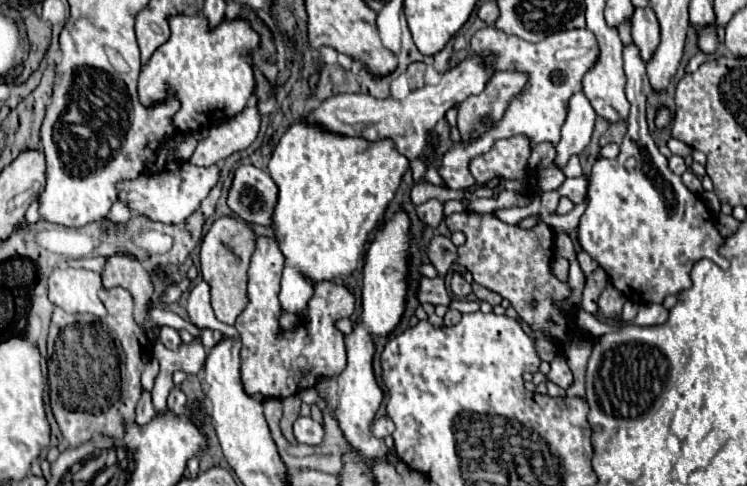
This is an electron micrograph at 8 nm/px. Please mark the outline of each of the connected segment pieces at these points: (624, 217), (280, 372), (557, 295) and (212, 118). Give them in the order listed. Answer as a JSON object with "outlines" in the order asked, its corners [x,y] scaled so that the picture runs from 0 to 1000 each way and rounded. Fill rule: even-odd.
{"outlines":[[[[845,86],[834,99],[834,119],[839,152],[837,189],[845,214],[842,259],[829,300],[829,321],[794,337],[786,395],[788,420],[775,449],[772,502],[813,560],[818,584],[845,621],[885,626],[896,605],[909,605],[925,588],[922,560],[933,535],[949,531],[965,551],[973,551],[976,539],[963,523],[971,490],[960,473],[957,444],[941,407],[928,399],[912,374],[912,362],[896,350],[893,325],[869,280],[863,206],[871,173],[855,99]]],[[[347,486],[341,519],[336,527],[336,556],[331,580],[333,630],[320,646],[315,675],[323,687],[323,782],[336,815],[352,819],[384,819],[406,798],[414,798],[430,774],[456,770],[465,753],[465,720],[459,712],[459,687],[448,675],[454,654],[470,650],[475,634],[475,609],[467,593],[448,580],[427,580],[422,605],[411,630],[414,654],[390,683],[373,683],[373,572],[379,556],[379,523],[360,486]]],[[[617,436],[604,440],[598,449],[598,465],[604,477],[617,473],[625,486],[625,498],[614,506],[612,539],[633,564],[636,580],[679,613],[700,663],[705,663],[714,679],[732,679],[746,712],[756,712],[770,695],[783,695],[770,658],[743,630],[743,621],[759,613],[764,597],[759,580],[748,580],[738,560],[740,473],[732,461],[722,461],[714,473],[697,473],[665,453],[660,440]],[[711,621],[716,621],[716,630],[711,630]]],[[[264,29],[264,33],[232,33],[226,41],[226,58],[229,58],[229,78],[202,115],[202,128],[189,144],[183,173],[189,214],[199,222],[205,214],[221,210],[224,198],[234,193],[237,206],[242,210],[242,222],[232,239],[232,259],[242,276],[258,276],[266,272],[269,263],[277,267],[290,251],[320,235],[328,222],[341,181],[339,144],[331,128],[331,107],[347,95],[347,74],[336,62],[336,53],[328,41],[312,41],[307,49],[299,45],[290,58],[280,62],[277,41]]]]}

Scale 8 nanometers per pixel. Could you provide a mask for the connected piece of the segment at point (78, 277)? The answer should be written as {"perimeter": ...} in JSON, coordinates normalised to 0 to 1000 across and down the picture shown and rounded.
{"perimeter":[[[76,551],[71,556],[71,564],[66,568],[66,617],[74,630],[82,630],[90,642],[119,642],[127,646],[133,654],[141,650],[141,630],[133,613],[133,601],[138,593],[135,580],[135,564],[114,556],[114,551]]]}

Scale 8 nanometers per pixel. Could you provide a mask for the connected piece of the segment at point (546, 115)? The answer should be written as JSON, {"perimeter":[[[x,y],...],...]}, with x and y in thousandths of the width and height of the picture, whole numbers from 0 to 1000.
{"perimeter":[[[652,53],[633,70],[631,107],[641,119],[660,115],[657,140],[665,148],[703,148],[708,165],[700,177],[697,193],[681,206],[673,243],[663,251],[657,267],[652,267],[652,276],[641,284],[641,292],[631,292],[625,309],[614,309],[614,300],[609,300],[609,309],[593,321],[593,362],[604,391],[639,383],[636,366],[628,354],[628,333],[636,321],[652,313],[671,284],[705,280],[711,305],[722,292],[738,292],[740,300],[746,300],[751,259],[756,255],[756,243],[759,243],[762,202],[778,185],[778,160],[797,132],[797,111],[802,103],[797,103],[797,74],[786,58],[738,70],[738,78],[730,78],[727,86],[714,91],[714,86],[700,86],[697,78],[681,74],[660,53]]]}

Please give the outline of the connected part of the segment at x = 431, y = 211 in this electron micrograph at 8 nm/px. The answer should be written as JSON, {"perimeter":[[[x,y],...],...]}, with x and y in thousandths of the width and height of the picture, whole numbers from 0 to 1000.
{"perimeter":[[[572,412],[569,420],[558,424],[558,444],[574,465],[588,465],[588,457],[593,453],[593,420],[588,412]]]}

